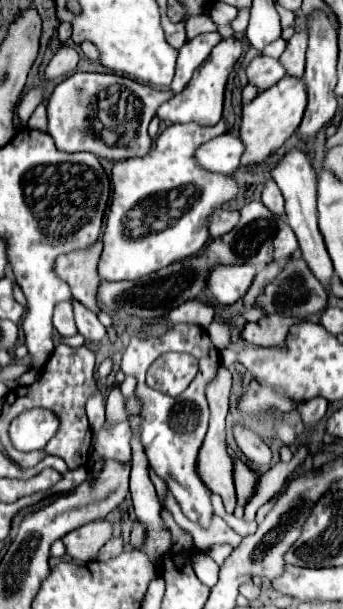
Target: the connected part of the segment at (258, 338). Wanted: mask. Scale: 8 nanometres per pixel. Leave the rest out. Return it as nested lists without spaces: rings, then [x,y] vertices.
[[[279,314],[266,315],[259,322],[246,323],[241,336],[255,346],[279,346],[286,338],[289,326],[299,324],[303,320],[303,318],[285,318]]]

